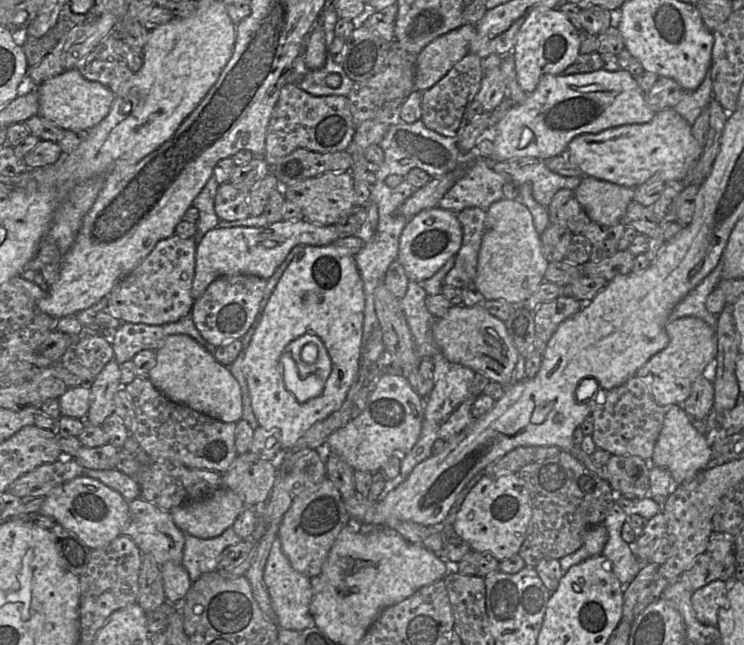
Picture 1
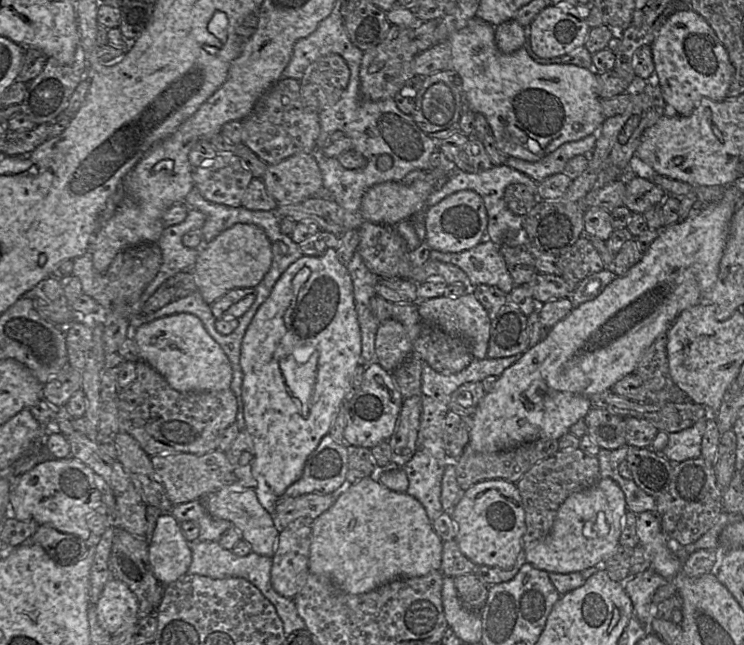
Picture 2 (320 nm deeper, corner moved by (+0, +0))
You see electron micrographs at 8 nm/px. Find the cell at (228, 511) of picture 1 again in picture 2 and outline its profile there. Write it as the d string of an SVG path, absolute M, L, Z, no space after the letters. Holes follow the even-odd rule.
M238 485L226 486L199 500L212 517L232 522L241 533L242 539L250 543L253 552L268 557L274 556L280 530L276 528L270 512L261 505L254 489Z

